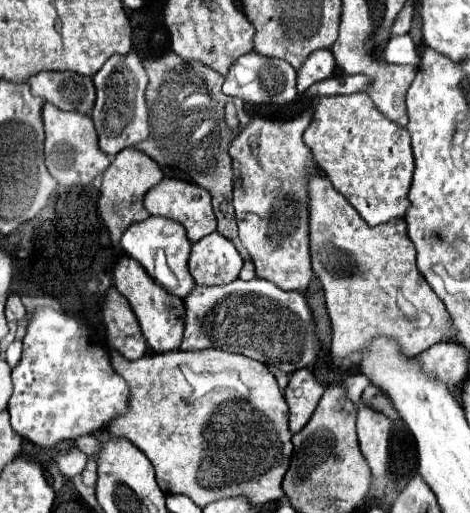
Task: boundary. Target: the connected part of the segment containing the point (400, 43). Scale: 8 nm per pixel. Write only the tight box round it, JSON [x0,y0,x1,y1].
[385,35,421,67]

